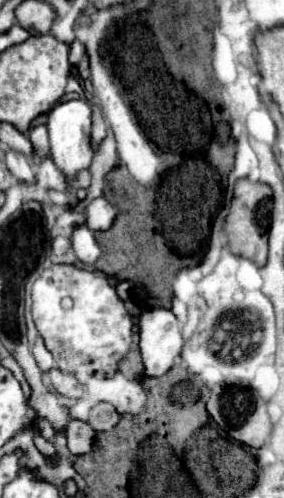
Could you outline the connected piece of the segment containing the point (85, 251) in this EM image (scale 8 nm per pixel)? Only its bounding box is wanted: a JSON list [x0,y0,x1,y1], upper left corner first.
[71,223,103,263]

